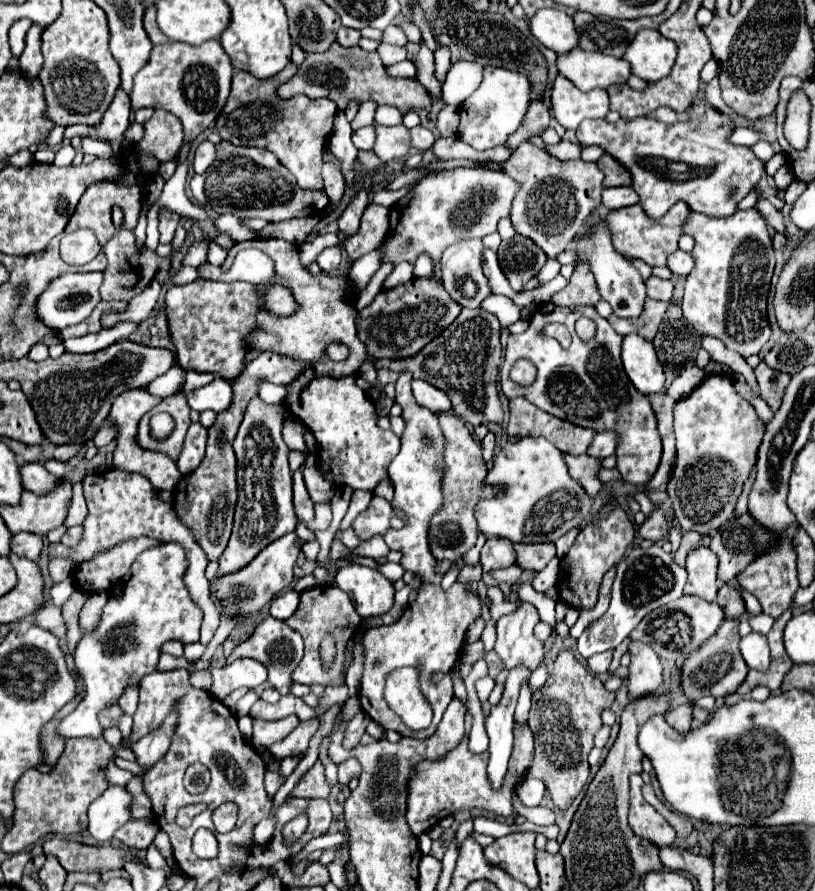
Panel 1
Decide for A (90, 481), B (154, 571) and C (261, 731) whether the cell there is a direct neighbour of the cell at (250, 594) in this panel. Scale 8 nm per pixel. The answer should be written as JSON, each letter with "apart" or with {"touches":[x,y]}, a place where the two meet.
{"A":{"touches":[214,596]},"B":"apart","C":"apart"}

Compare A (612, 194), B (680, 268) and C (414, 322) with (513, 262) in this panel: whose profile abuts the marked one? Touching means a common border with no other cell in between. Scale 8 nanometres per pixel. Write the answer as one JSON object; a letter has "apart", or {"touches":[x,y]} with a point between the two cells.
{"A":"apart","B":"apart","C":"apart"}

